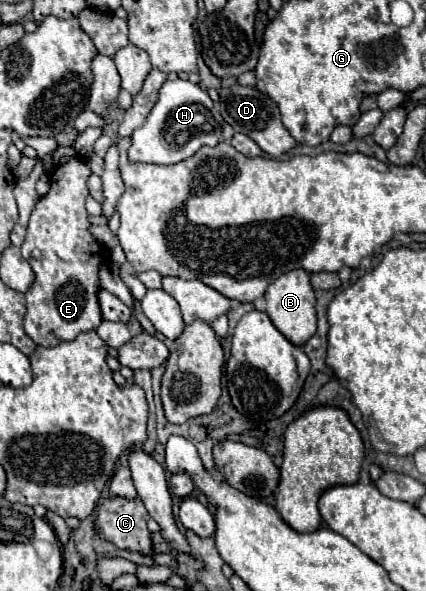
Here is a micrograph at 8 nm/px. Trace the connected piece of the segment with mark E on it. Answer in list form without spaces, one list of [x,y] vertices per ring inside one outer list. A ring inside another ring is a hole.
[[[70,158],[68,162],[56,166],[50,174],[50,190],[46,196],[42,196],[28,222],[26,238],[22,244],[22,256],[28,260],[28,264],[34,270],[34,284],[26,290],[26,316],[24,316],[24,330],[26,334],[38,344],[38,346],[56,346],[66,340],[74,340],[78,334],[96,330],[102,322],[102,312],[98,304],[98,292],[100,292],[100,278],[98,272],[102,266],[110,264],[110,252],[104,250],[104,246],[90,234],[90,214],[86,212],[84,204],[88,198],[88,178],[92,176],[90,166],[84,158]]]

